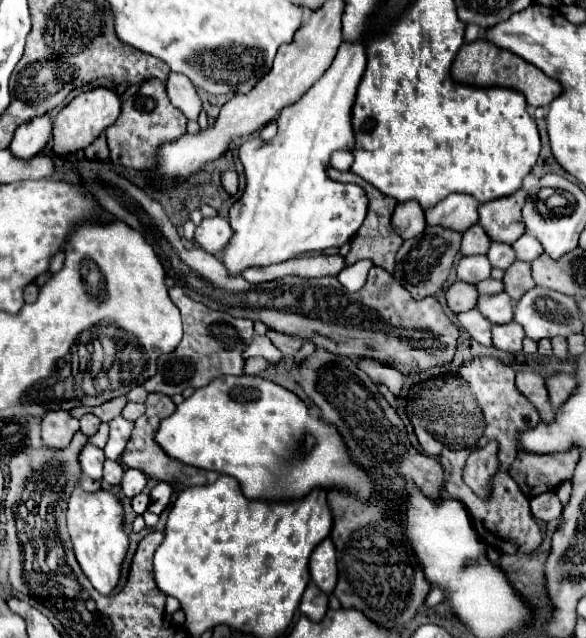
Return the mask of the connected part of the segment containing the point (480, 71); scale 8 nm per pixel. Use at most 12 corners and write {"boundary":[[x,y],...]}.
{"boundary":[[486,38],[462,44],[452,76],[520,90],[534,108],[562,94],[558,80]]}

